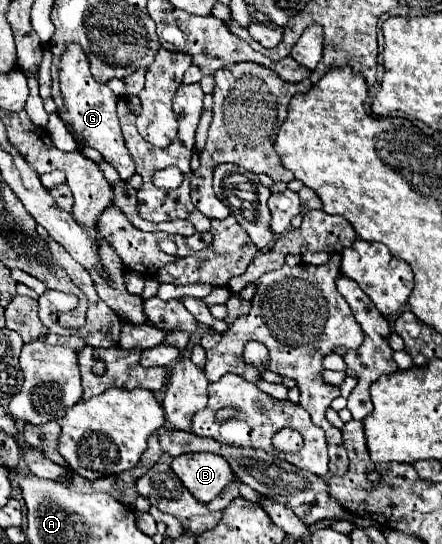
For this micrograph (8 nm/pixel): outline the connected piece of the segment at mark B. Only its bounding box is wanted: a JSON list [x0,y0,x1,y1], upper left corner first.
[170,452,236,504]

